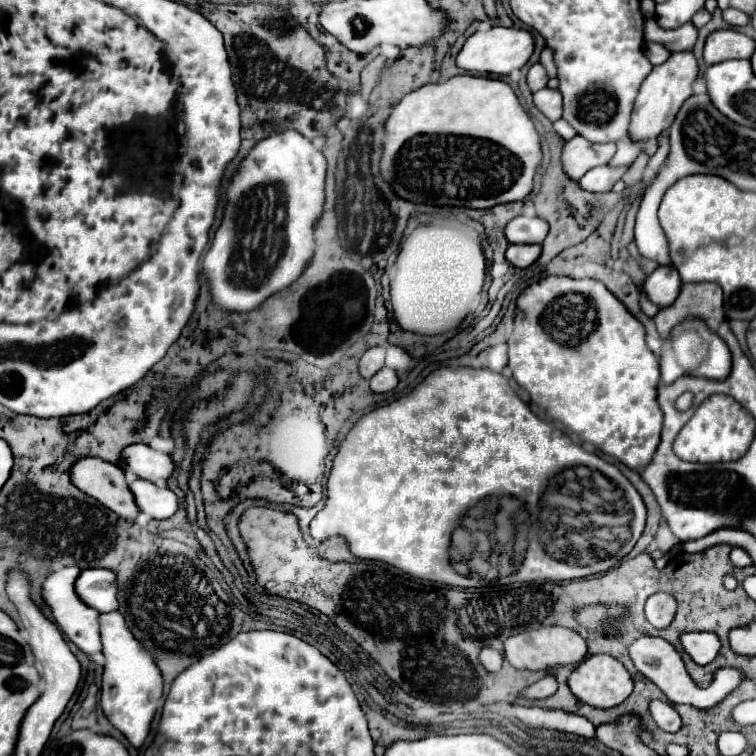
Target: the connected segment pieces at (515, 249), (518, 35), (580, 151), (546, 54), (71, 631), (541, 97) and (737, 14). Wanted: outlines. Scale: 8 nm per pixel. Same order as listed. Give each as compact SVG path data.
M509 244L507 248L507 260L515 268L531 266L537 256L541 256L541 244Z
M493 26L487 30L479 30L467 38L467 42L463 44L463 48L457 56L457 66L461 66L463 70L469 70L469 72L475 72L475 74L507 76L513 70L523 68L529 62L533 52L535 52L535 36L529 30Z
M575 136L563 148L563 170L569 178L579 180L595 166L607 164L615 154L615 144L591 144L587 138Z
M545 48L545 50L541 52L541 64L547 68L549 78L555 78L555 76L557 76L557 66L555 66L555 62L553 62L553 50Z
M65 566L65 568L59 568L55 572L49 574L49 578L45 578L43 582L43 588L41 588L41 596L45 600L45 604L51 608L51 614L53 614L53 622L63 630L63 634L69 638L69 642L73 642L81 652L85 654L95 654L95 652L101 652L101 640L99 640L99 612L85 606L75 590L73 590L73 582L75 578L79 576L81 568L79 566Z
M543 88L539 92L533 94L535 106L551 120L559 120L561 118L561 110L563 110L563 102L561 102L561 92L559 90L551 90L551 88Z
M735 8L723 10L723 20L725 20L729 26L745 26L745 24L749 24L747 14L743 14L741 10L735 10Z

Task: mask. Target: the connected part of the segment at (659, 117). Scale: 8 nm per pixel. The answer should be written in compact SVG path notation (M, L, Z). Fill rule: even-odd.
M691 50L671 54L667 58L667 62L655 66L651 70L651 74L645 78L645 82L641 84L639 96L635 100L635 108L631 114L631 128L629 128L631 140L655 138L663 130L667 130L671 126L675 114L679 112L681 104L693 94L693 80L697 78L697 74L699 74L699 64Z

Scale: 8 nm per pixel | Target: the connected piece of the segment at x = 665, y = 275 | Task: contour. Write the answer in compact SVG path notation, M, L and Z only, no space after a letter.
M659 266L653 274L647 276L647 280L641 286L647 298L659 308L671 306L679 296L679 288L681 288L681 278L673 266Z

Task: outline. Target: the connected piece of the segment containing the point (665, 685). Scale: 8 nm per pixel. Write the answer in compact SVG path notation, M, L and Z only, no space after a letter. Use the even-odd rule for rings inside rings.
M641 636L639 640L635 640L629 648L631 660L635 664L635 668L647 676L659 690L665 692L665 696L669 698L669 702L673 704L691 704L695 708L711 708L715 704L719 704L729 692L733 692L737 688L737 684L743 680L743 674L735 668L721 668L715 672L713 684L709 688L699 688L693 678L689 676L689 672L685 670L685 664L679 656L679 652L665 642L663 638L653 638L653 636Z

